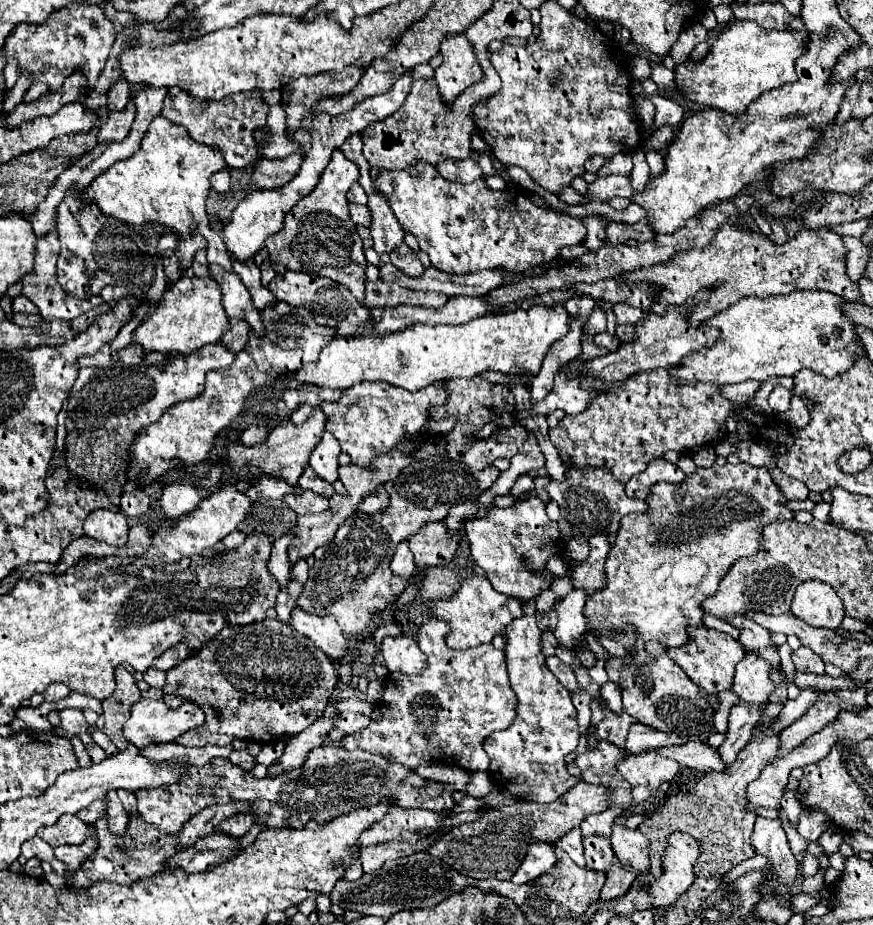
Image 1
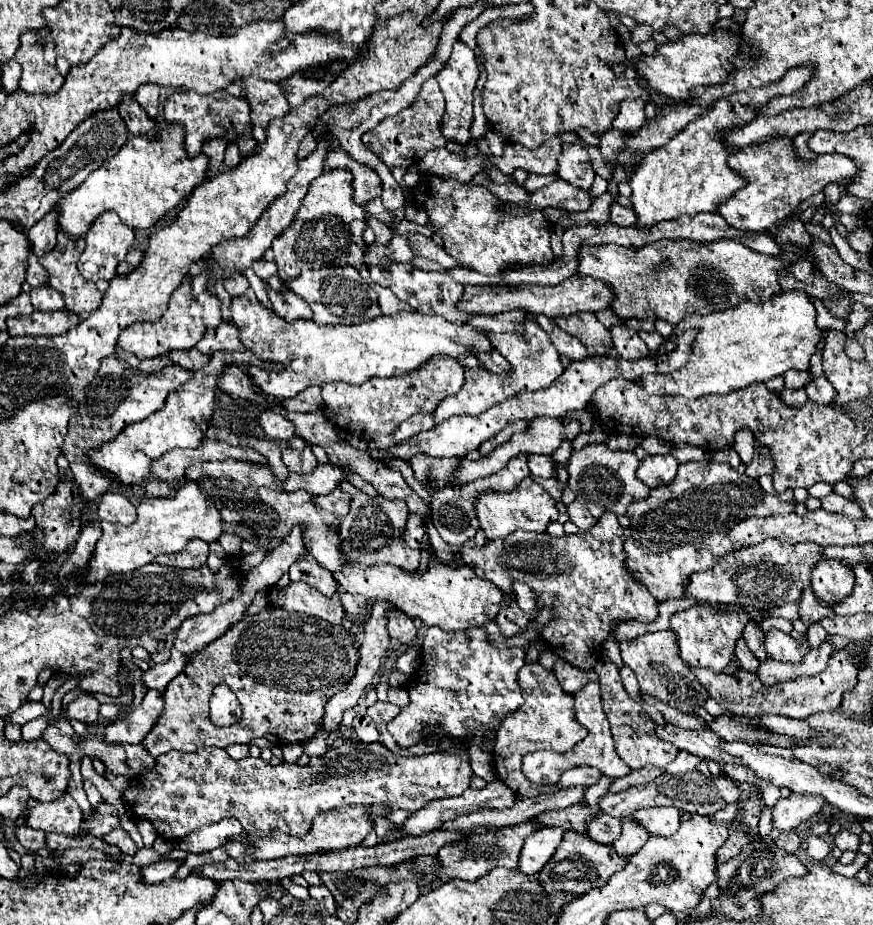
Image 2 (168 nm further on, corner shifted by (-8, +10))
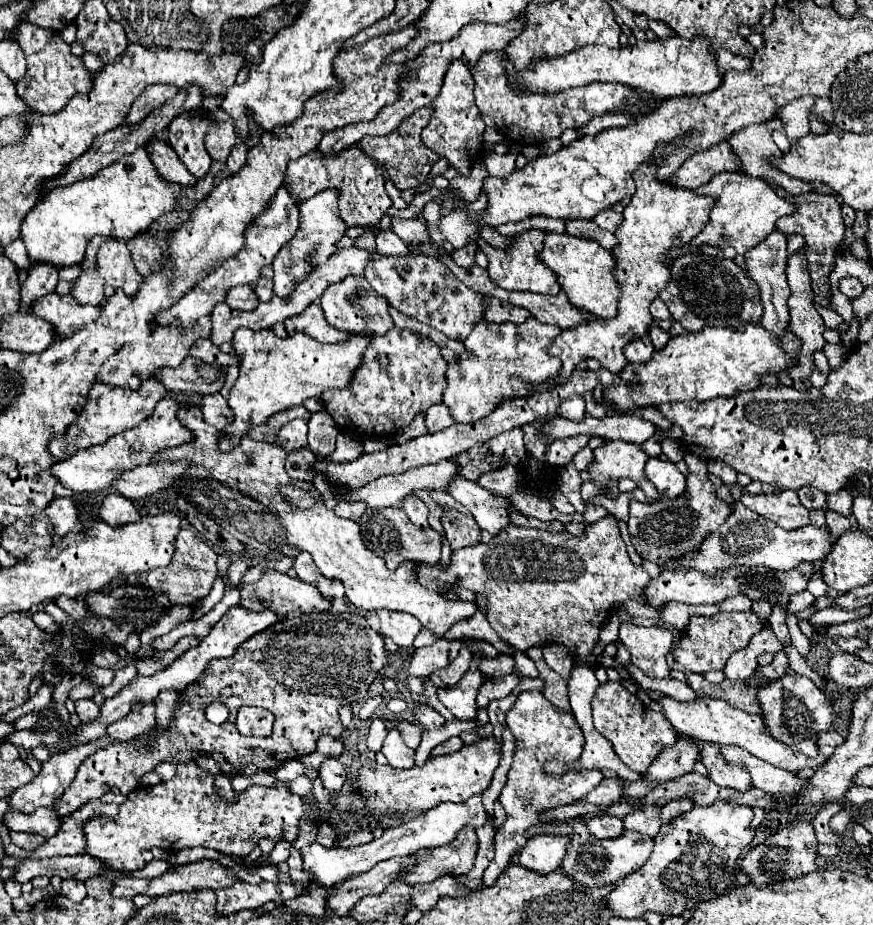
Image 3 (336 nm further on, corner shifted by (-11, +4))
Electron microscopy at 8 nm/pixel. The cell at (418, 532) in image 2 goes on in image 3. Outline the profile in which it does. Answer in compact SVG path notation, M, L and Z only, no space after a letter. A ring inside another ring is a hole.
M408 495L408 497L402 501L402 509L408 513L410 521L412 521L416 527L420 527L420 529L428 529L428 527L430 527L430 525L428 525L428 507L426 507L420 499L416 499L414 495Z

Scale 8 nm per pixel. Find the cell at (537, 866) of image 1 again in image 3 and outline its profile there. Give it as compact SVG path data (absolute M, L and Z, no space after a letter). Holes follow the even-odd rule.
M560 835L530 837L520 853L520 865L540 875L548 875L560 867L566 855L566 843L568 837L560 837Z

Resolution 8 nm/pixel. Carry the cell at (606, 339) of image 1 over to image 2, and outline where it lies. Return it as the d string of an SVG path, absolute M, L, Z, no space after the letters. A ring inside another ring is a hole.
M615 325L611 327L611 339L613 339L613 347L617 349L617 353L629 361L647 357L649 349L643 343L643 339L637 335L637 331L625 327L625 325Z

